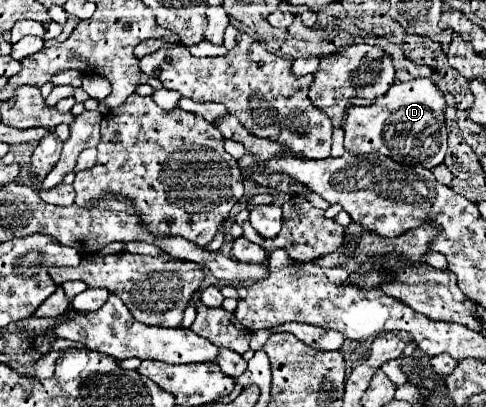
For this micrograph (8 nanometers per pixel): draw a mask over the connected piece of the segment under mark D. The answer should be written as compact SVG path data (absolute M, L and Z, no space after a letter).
M413 79L395 83L383 97L377 97L369 107L349 107L345 117L345 151L353 155L377 153L401 165L421 165L433 169L443 163L447 149L445 129L445 99L429 79Z

